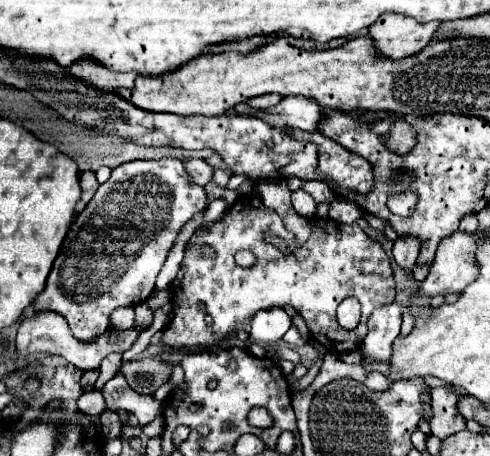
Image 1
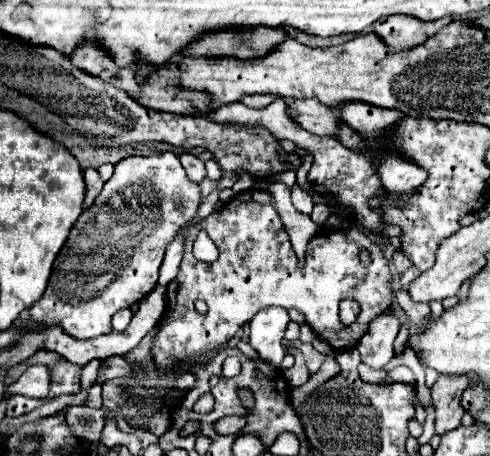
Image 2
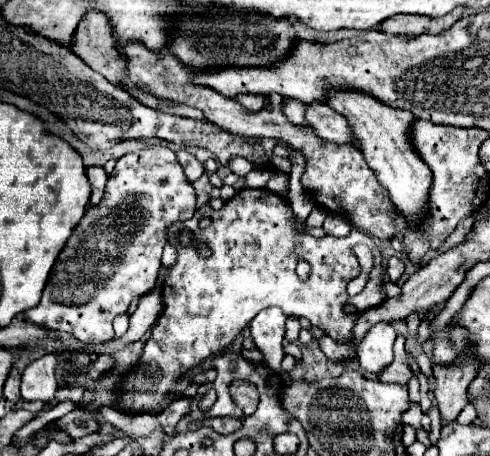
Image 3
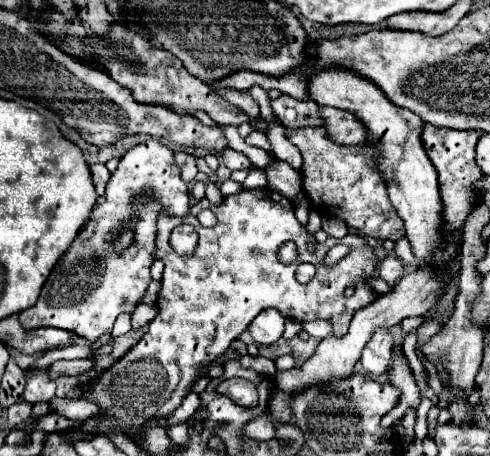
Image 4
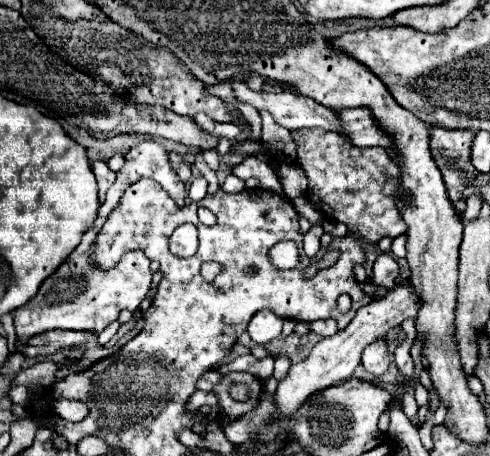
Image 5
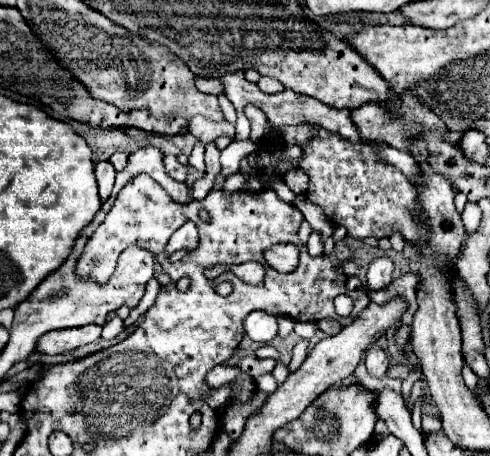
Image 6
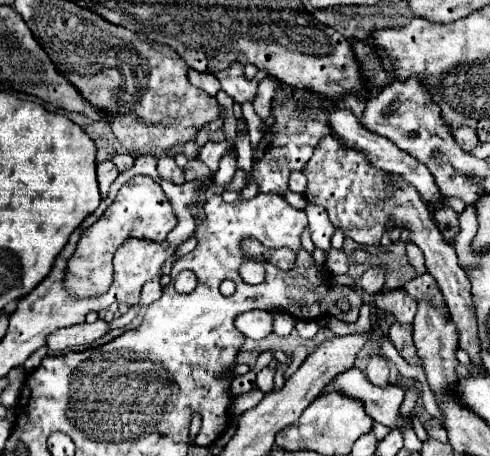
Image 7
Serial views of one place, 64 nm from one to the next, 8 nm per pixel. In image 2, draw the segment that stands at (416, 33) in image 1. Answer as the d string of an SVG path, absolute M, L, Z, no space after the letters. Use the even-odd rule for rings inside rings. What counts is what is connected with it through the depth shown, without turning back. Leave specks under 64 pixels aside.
M386 16L380 18L374 24L374 32L392 48L396 50L404 50L404 48L412 48L420 42L424 42L426 38L434 36L440 28L448 26L454 20L454 16L444 16L440 20L434 22L426 22L426 20L416 20L414 16Z

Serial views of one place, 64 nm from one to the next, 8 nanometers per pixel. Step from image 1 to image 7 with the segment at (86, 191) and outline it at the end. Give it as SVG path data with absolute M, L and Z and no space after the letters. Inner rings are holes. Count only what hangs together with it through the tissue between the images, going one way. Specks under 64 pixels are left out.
M100 162L98 164L98 182L100 182L100 194L108 196L108 188L112 186L112 182L118 178L118 168L114 162Z

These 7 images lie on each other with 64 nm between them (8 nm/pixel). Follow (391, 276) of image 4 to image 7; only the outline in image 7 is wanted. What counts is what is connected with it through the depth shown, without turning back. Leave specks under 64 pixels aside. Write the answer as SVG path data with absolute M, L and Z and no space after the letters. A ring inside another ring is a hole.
M370 268L358 280L358 288L366 294L376 294L382 286L384 286L384 272L380 268Z

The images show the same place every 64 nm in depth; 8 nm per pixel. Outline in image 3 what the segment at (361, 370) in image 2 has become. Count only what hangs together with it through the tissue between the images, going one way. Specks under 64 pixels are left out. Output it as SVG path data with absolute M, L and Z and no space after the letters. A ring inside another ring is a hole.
M398 336L394 342L394 362L386 368L386 372L379 375L379 381L384 383L402 384L408 386L410 378L414 376L412 368L406 362L406 348L404 348L404 336Z

